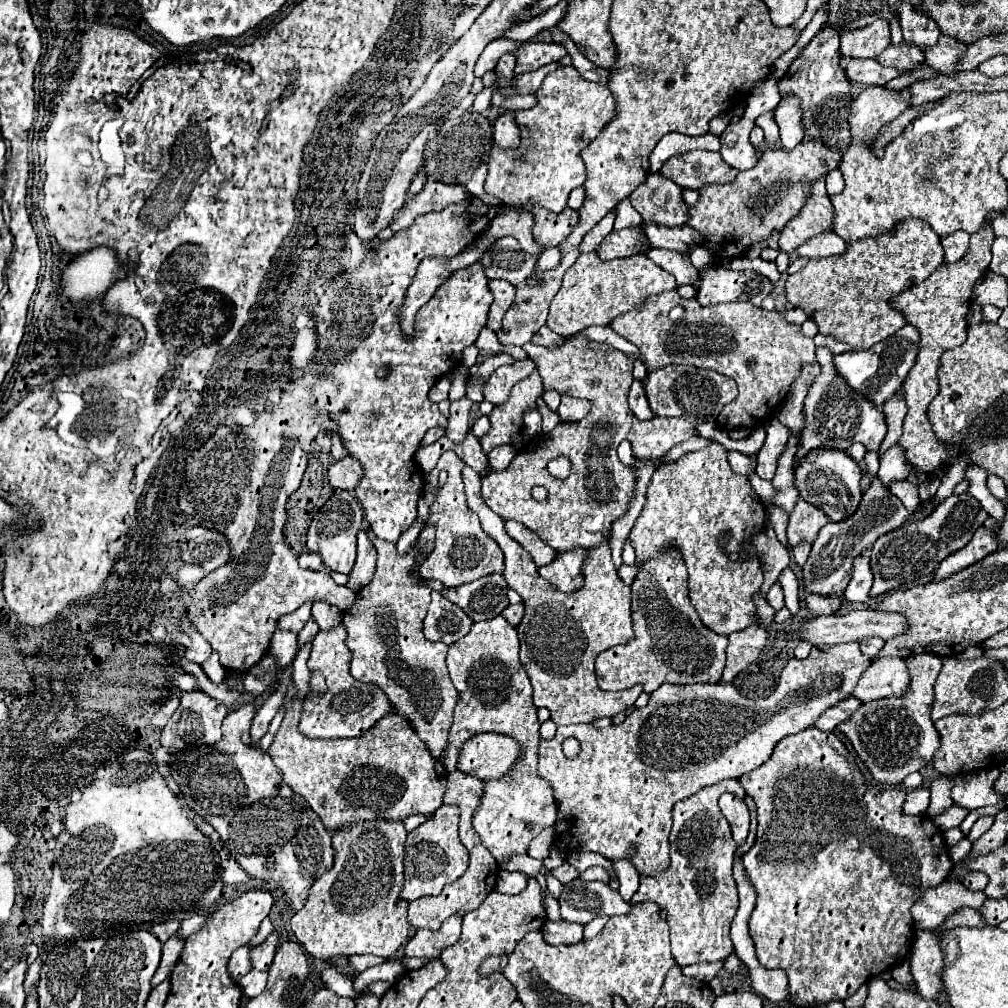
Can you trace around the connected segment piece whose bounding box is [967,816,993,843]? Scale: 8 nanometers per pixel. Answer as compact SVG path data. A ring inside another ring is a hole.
M981 816L981 818L977 818L977 822L973 824L967 839L971 843L975 842L977 838L981 838L981 834L983 834L983 832L987 832L987 830L991 828L991 824L993 824L993 816Z

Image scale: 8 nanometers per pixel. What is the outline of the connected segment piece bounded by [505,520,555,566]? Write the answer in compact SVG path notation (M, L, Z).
M505 520L505 532L531 554L531 558L533 558L533 562L537 566L545 566L545 564L549 564L555 558L555 552L551 550L551 546L541 542L541 538L537 538L537 534L533 534L521 522Z

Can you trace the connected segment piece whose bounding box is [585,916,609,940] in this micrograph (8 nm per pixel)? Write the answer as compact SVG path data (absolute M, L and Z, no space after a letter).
M597 916L597 918L593 918L589 924L585 924L585 940L591 940L593 936L597 936L597 934L605 928L607 920L609 920L609 918L605 918L605 916Z

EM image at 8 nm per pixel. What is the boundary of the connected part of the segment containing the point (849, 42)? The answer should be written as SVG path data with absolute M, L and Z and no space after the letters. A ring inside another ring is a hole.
M877 20L865 28L845 30L841 34L839 54L843 58L875 58L885 46L889 46L889 42L889 22Z

